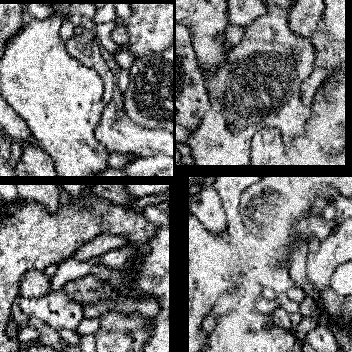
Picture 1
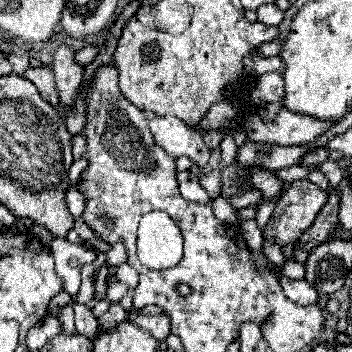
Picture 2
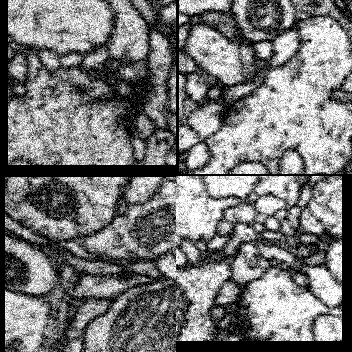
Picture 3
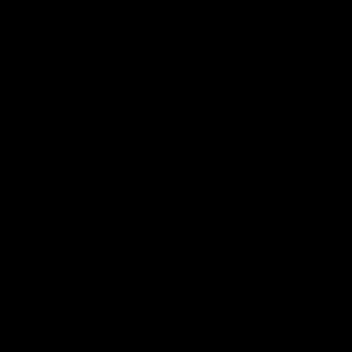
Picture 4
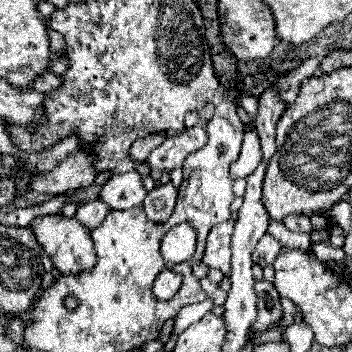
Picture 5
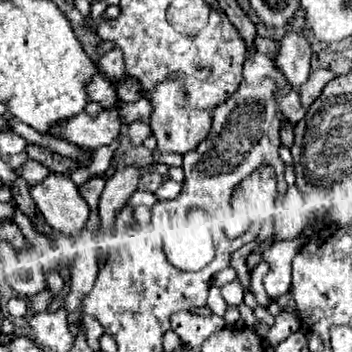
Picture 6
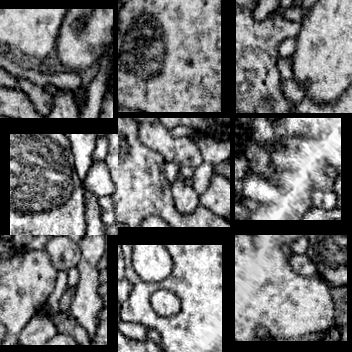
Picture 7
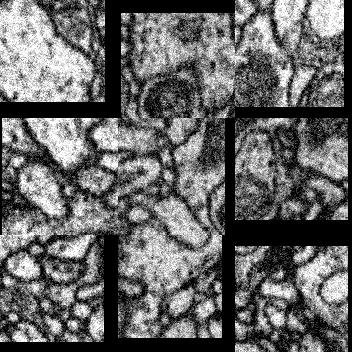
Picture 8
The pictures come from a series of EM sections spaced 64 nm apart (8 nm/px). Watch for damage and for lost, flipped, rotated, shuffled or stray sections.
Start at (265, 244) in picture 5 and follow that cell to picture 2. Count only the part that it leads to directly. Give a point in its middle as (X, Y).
(69, 257)

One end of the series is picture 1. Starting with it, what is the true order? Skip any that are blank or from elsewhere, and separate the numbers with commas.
1, 8, 6, 2, 3, 7, 5

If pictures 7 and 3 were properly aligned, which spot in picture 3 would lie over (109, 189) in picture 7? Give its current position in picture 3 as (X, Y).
(174, 248)

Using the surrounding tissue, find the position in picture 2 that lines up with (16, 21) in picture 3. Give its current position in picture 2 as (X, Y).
(324, 13)

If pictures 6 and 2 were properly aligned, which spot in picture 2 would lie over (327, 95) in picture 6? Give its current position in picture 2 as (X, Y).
(31, 96)

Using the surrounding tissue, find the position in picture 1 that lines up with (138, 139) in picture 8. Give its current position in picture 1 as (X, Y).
(147, 139)

